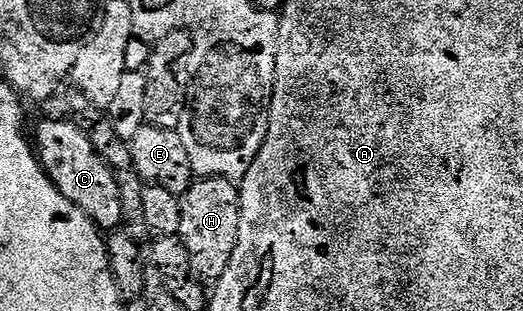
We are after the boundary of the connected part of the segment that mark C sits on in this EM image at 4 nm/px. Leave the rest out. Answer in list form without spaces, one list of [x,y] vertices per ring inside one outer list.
[[[76,121],[41,122],[37,126],[35,155],[53,187],[71,204],[75,204],[93,221],[93,225],[105,232],[118,229],[123,203],[117,188],[117,178],[109,165],[97,154],[88,133]]]

